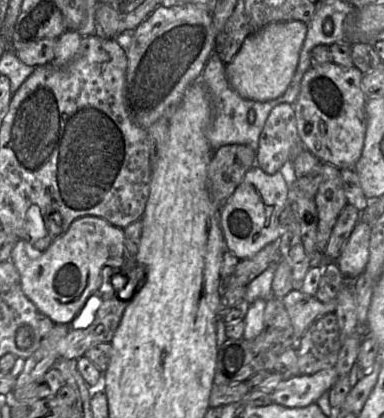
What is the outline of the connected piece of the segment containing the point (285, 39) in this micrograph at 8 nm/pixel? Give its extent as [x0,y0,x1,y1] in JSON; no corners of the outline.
[226,21,307,101]

